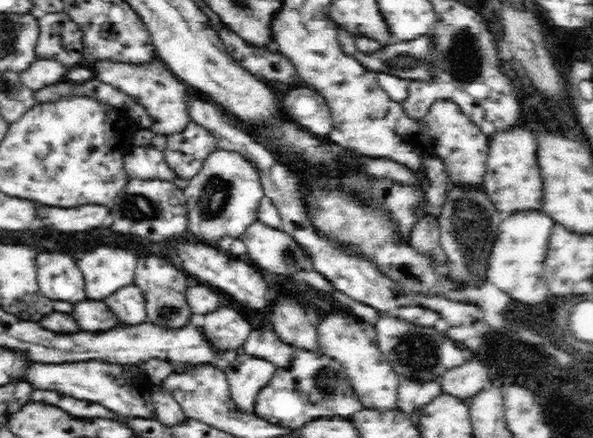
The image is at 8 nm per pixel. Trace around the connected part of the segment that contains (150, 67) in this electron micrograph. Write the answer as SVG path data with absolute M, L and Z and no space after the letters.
M96 58L90 64L95 73L95 78L112 84L122 92L137 98L146 112L153 117L150 129L158 135L172 135L183 132L190 122L186 111L186 94L190 89L181 82L175 74L165 65L160 58L152 58L150 62L120 62L109 58Z

